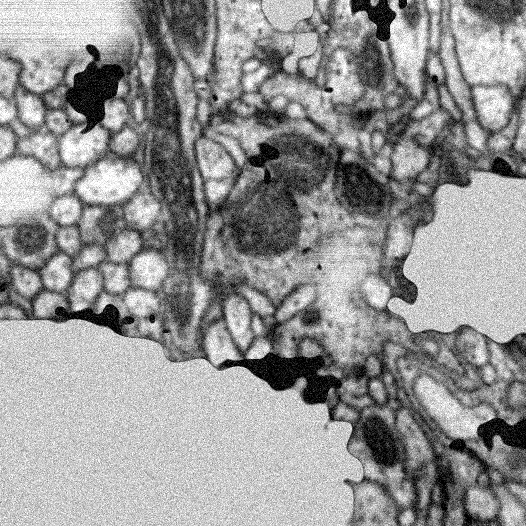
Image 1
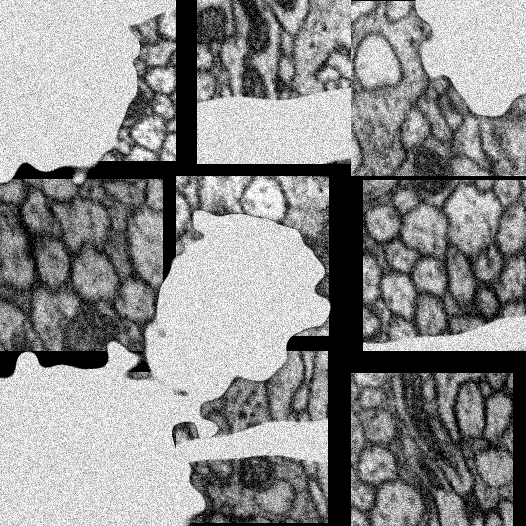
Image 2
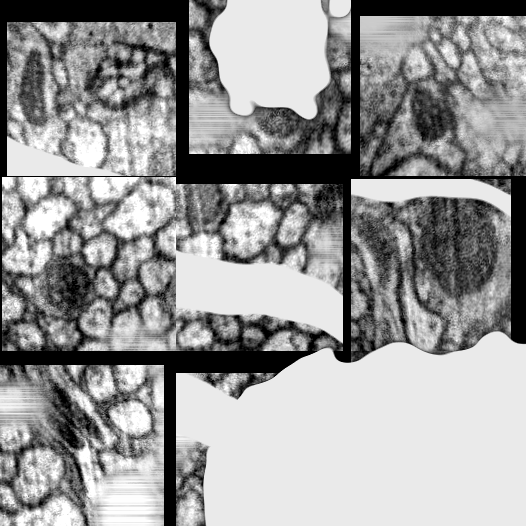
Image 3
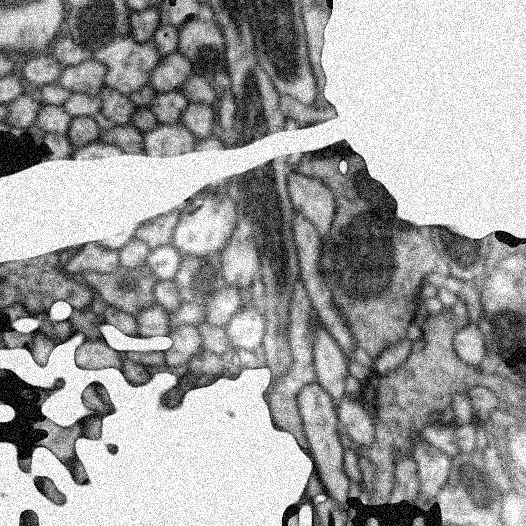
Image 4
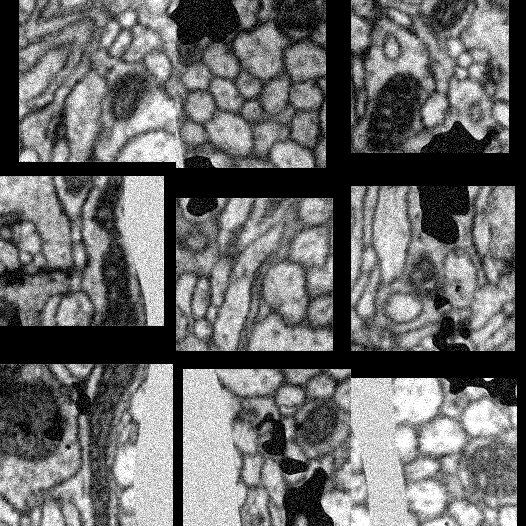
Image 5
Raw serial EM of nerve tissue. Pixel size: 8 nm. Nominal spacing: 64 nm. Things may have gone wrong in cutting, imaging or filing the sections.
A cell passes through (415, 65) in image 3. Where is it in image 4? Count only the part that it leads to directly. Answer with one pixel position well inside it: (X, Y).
(433, 466)

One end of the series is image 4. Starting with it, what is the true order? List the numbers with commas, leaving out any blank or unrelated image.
4, 1, 5, 2, 3

